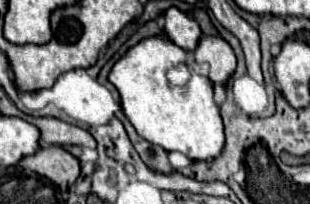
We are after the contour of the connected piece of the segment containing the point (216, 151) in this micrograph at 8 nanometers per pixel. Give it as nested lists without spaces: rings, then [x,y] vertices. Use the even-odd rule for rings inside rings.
[[[165,34],[151,36],[133,46],[111,70],[109,80],[121,94],[121,108],[137,134],[167,152],[177,150],[191,160],[215,160],[225,146],[225,130],[219,106],[213,100],[213,86],[207,76],[197,74],[187,64],[187,52],[179,50]],[[185,66],[189,80],[185,86],[171,86],[167,70]]]

